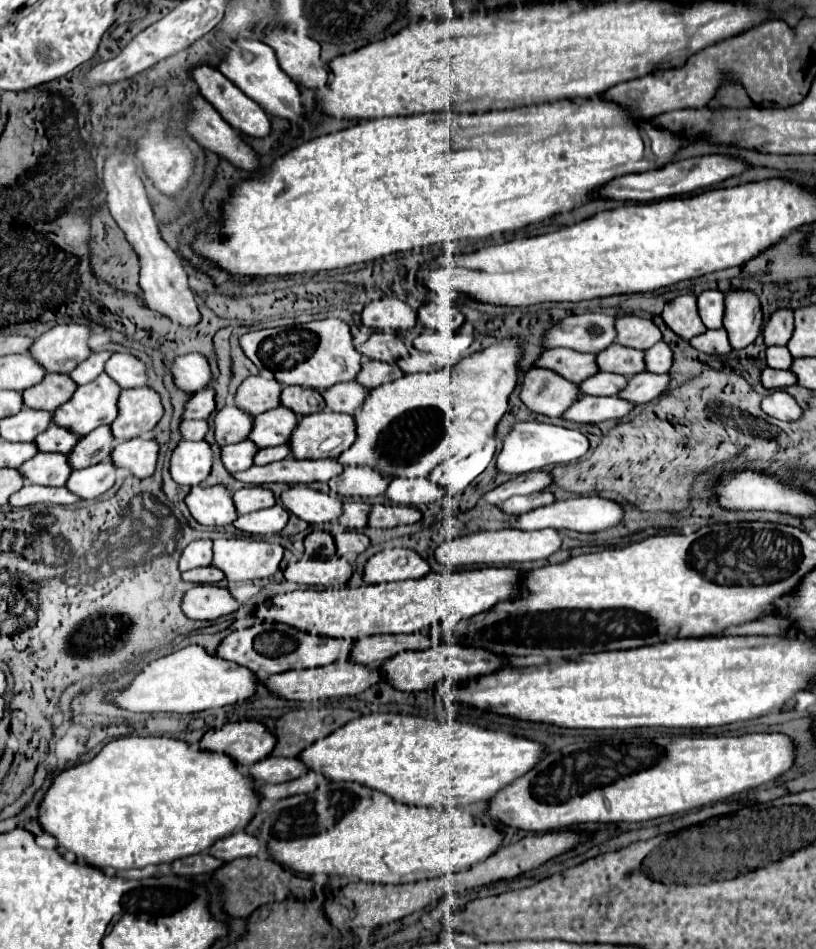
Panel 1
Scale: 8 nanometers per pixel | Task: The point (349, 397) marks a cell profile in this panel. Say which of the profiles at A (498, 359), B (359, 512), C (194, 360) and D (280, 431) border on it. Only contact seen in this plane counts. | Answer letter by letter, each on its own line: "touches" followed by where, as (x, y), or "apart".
A: touches (361, 401)
B: apart
C: apart
D: apart

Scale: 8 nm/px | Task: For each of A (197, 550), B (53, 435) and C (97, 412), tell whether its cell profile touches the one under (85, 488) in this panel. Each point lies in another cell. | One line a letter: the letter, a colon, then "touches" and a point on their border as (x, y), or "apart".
A: apart
B: apart
C: apart

